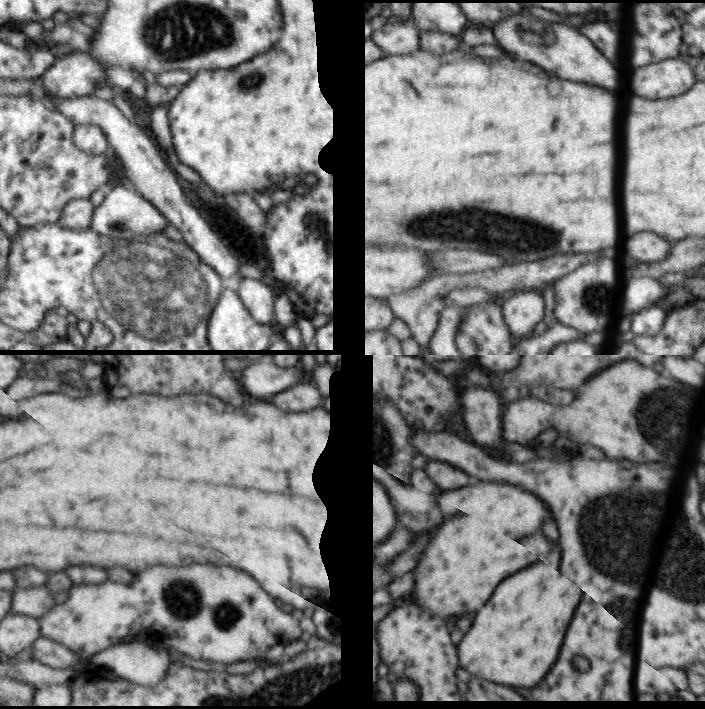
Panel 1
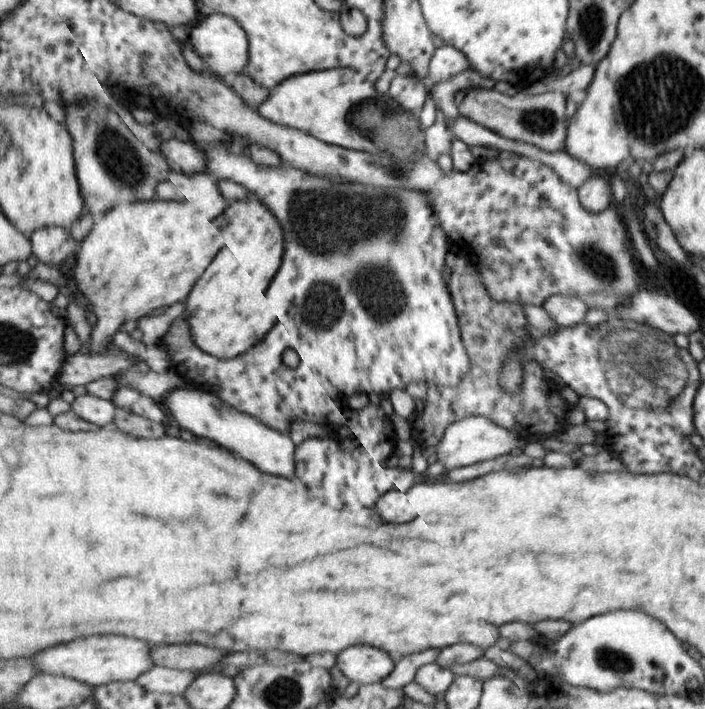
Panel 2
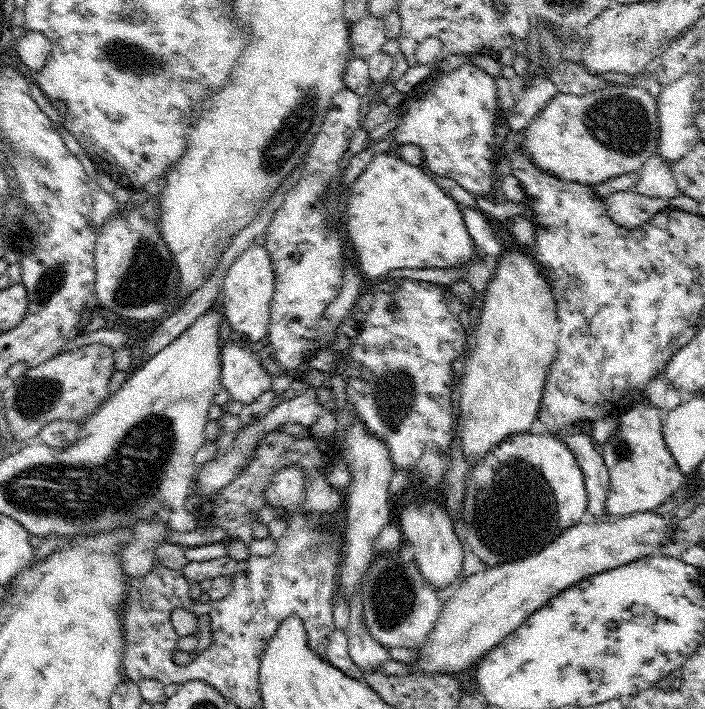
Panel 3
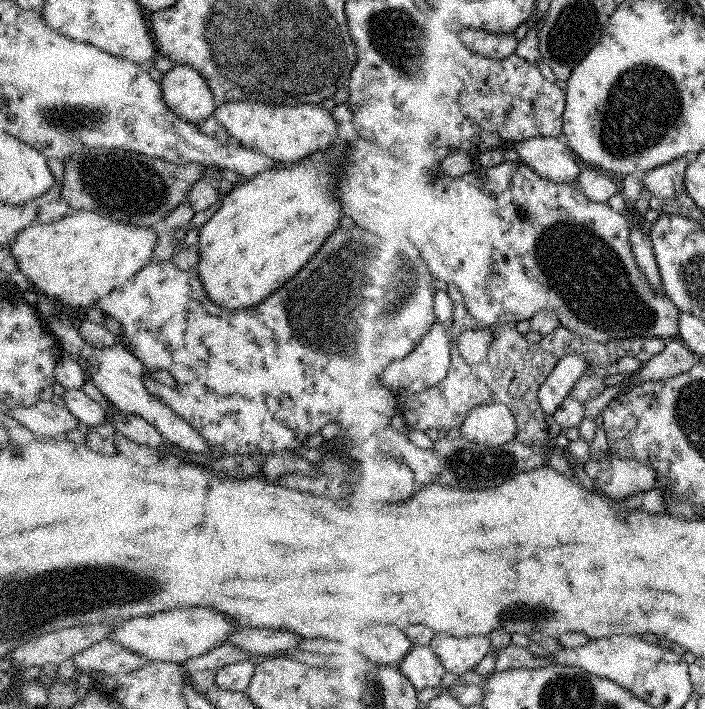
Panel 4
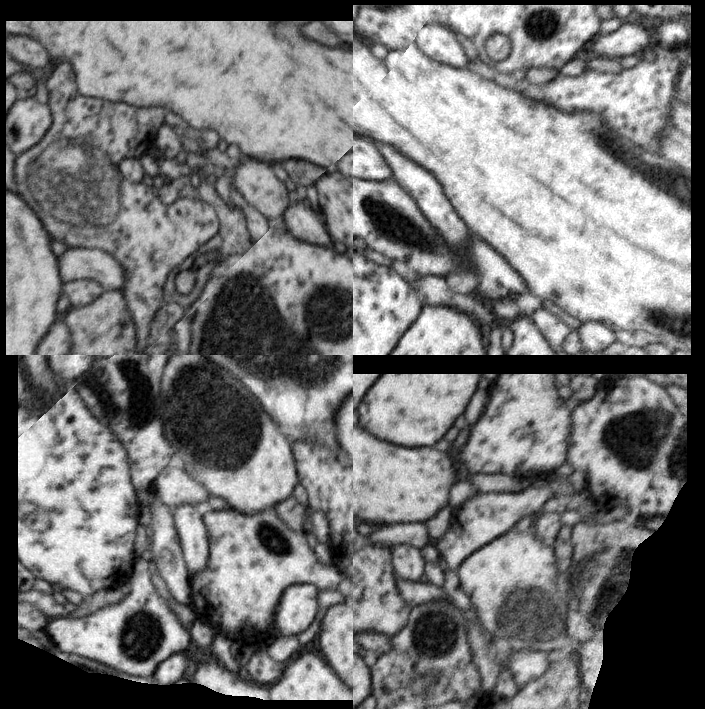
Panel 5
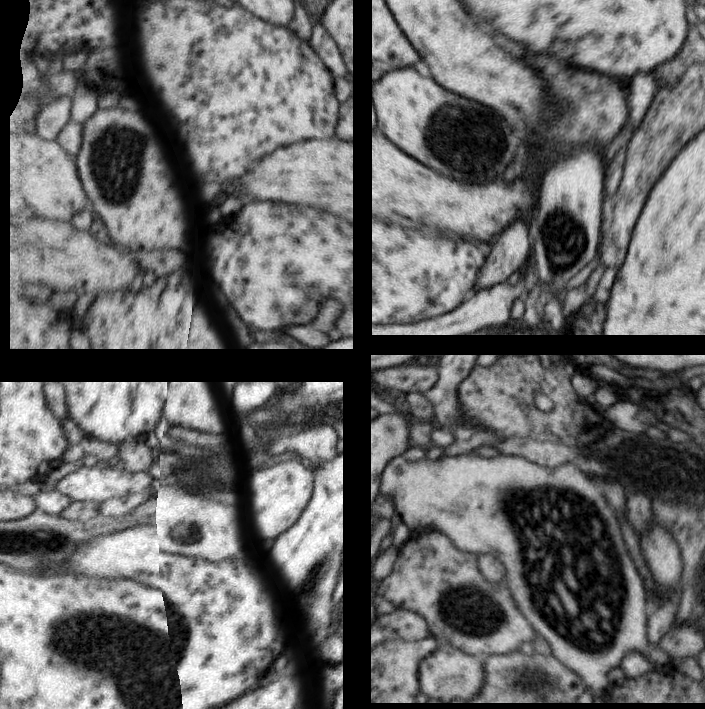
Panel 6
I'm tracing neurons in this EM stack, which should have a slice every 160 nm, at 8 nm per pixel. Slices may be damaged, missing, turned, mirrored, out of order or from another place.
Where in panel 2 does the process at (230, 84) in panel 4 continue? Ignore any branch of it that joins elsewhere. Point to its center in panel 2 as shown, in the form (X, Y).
(291, 35)

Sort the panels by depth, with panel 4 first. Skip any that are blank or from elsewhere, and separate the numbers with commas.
4, 2, 1, 5, 3, 6

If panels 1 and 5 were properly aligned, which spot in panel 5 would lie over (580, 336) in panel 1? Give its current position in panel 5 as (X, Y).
(575, 9)

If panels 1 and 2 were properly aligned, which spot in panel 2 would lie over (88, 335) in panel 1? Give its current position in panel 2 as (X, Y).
(586, 411)

